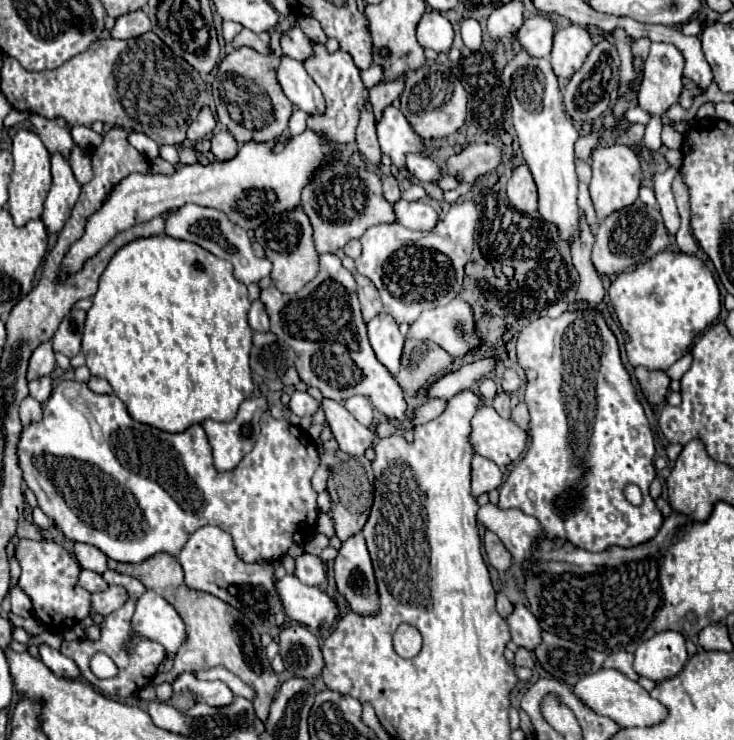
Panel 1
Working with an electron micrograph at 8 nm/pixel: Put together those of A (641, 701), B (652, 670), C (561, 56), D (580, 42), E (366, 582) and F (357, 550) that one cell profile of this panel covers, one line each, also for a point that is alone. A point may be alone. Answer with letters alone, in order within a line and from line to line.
A
B
C D
E F

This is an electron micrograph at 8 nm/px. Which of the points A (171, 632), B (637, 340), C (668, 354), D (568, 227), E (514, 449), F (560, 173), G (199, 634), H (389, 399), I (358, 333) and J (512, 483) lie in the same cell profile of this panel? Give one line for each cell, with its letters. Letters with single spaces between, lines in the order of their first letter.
A
B C
D F
E
G
H I
J

